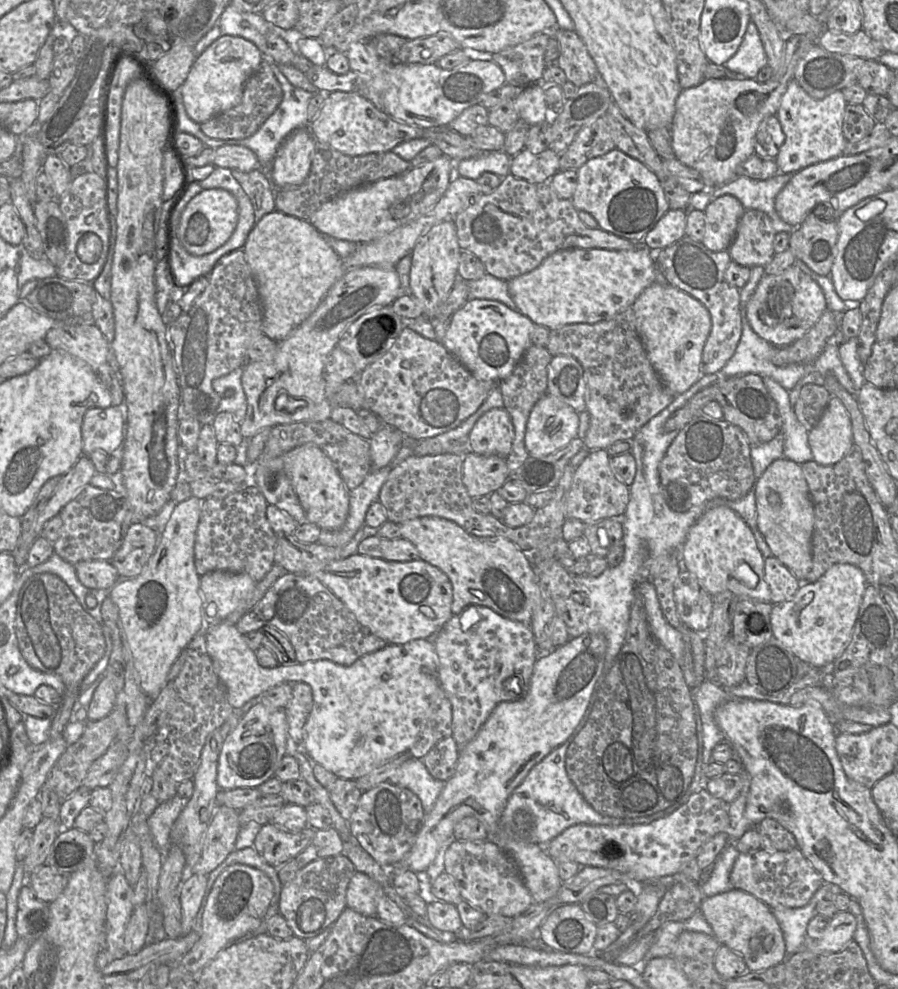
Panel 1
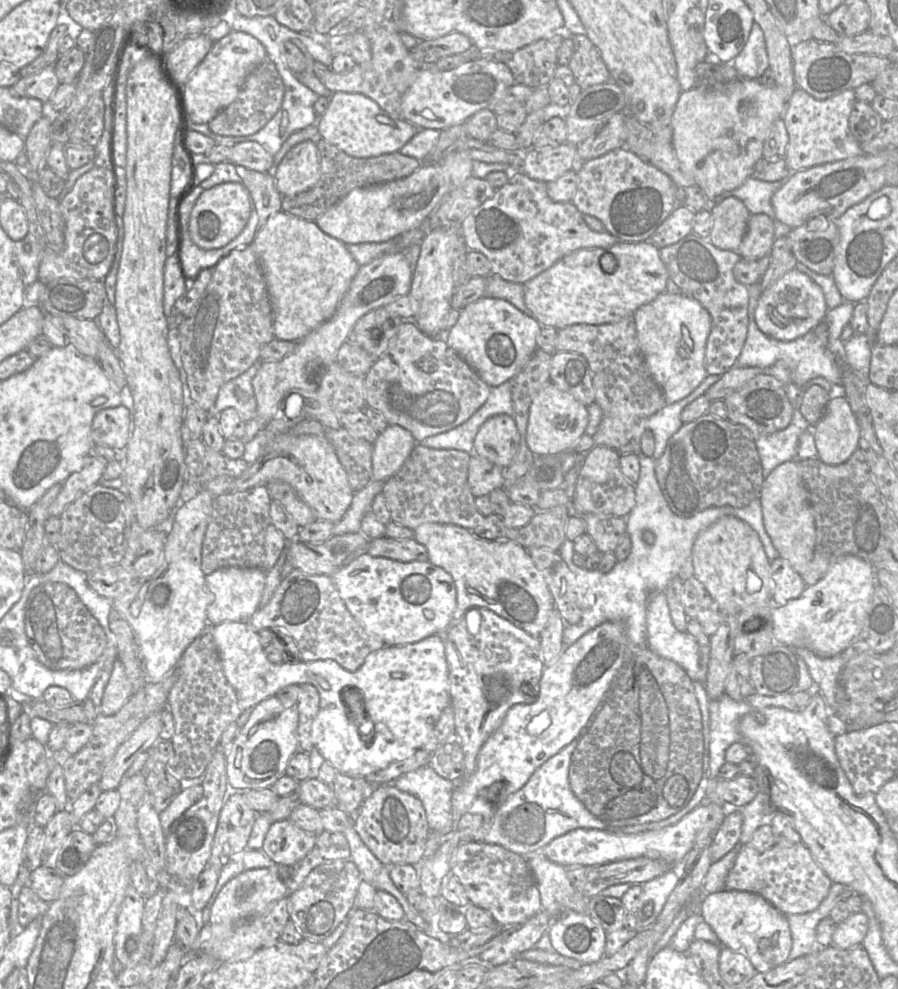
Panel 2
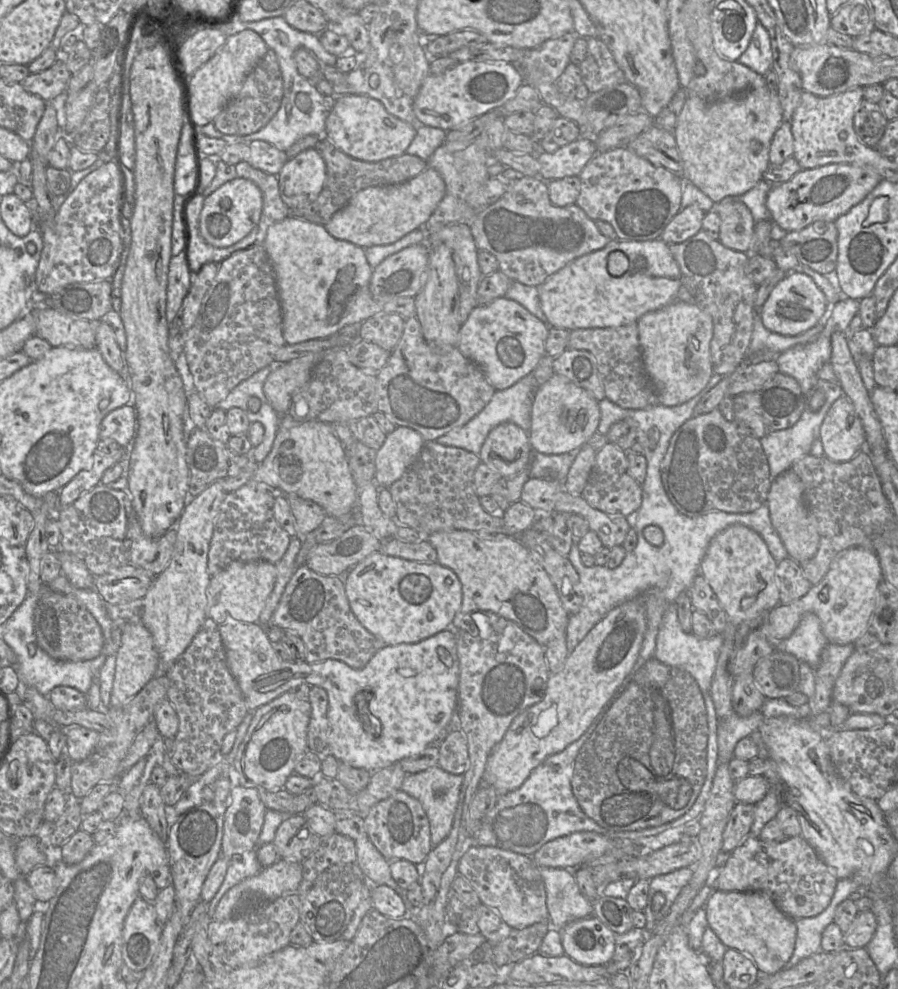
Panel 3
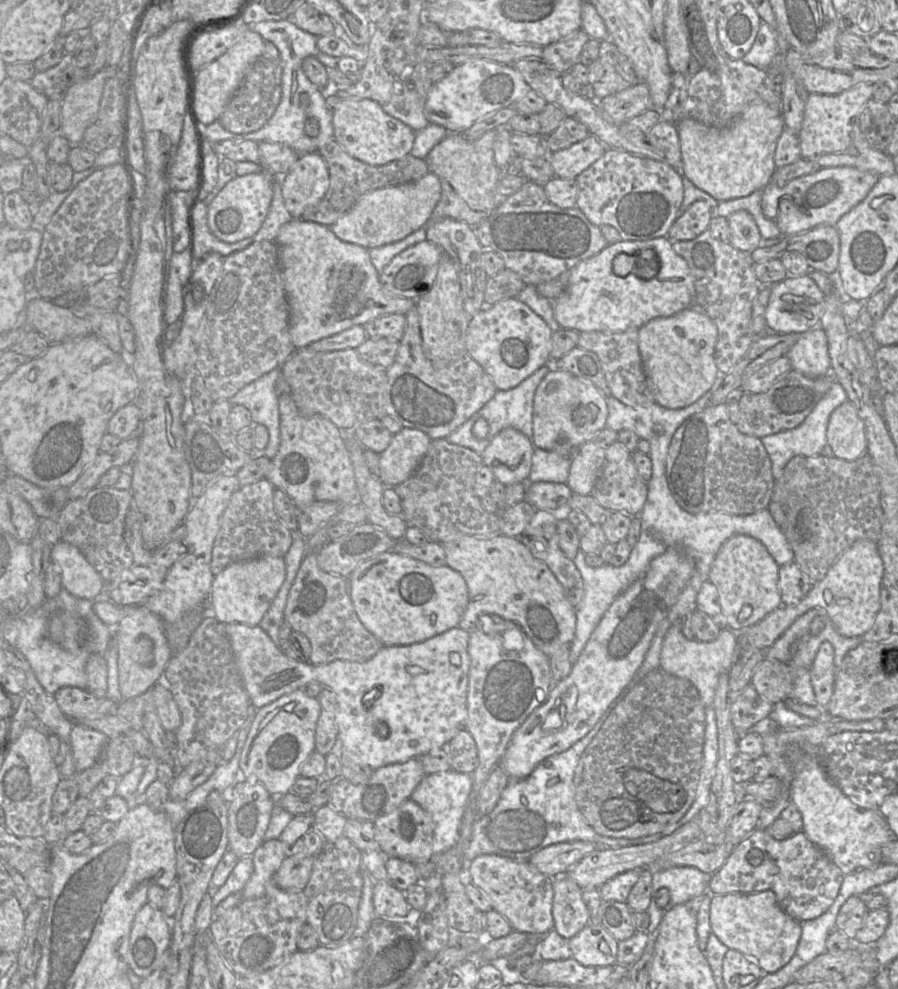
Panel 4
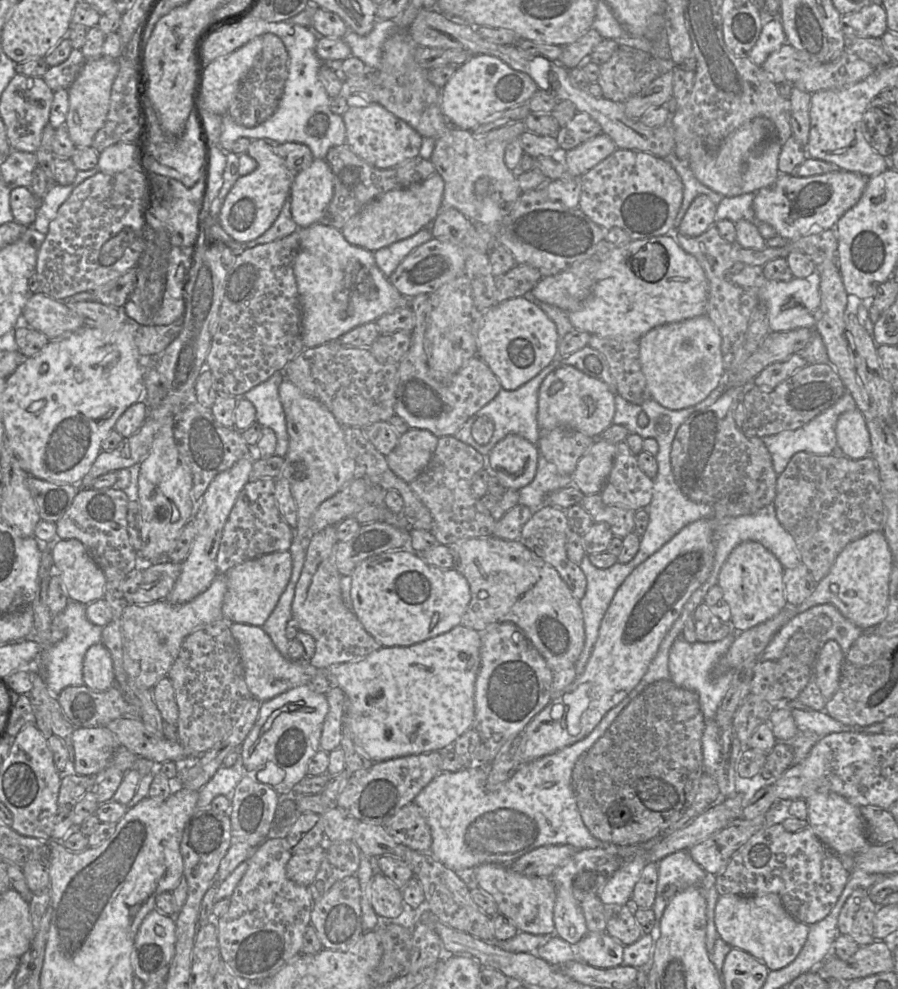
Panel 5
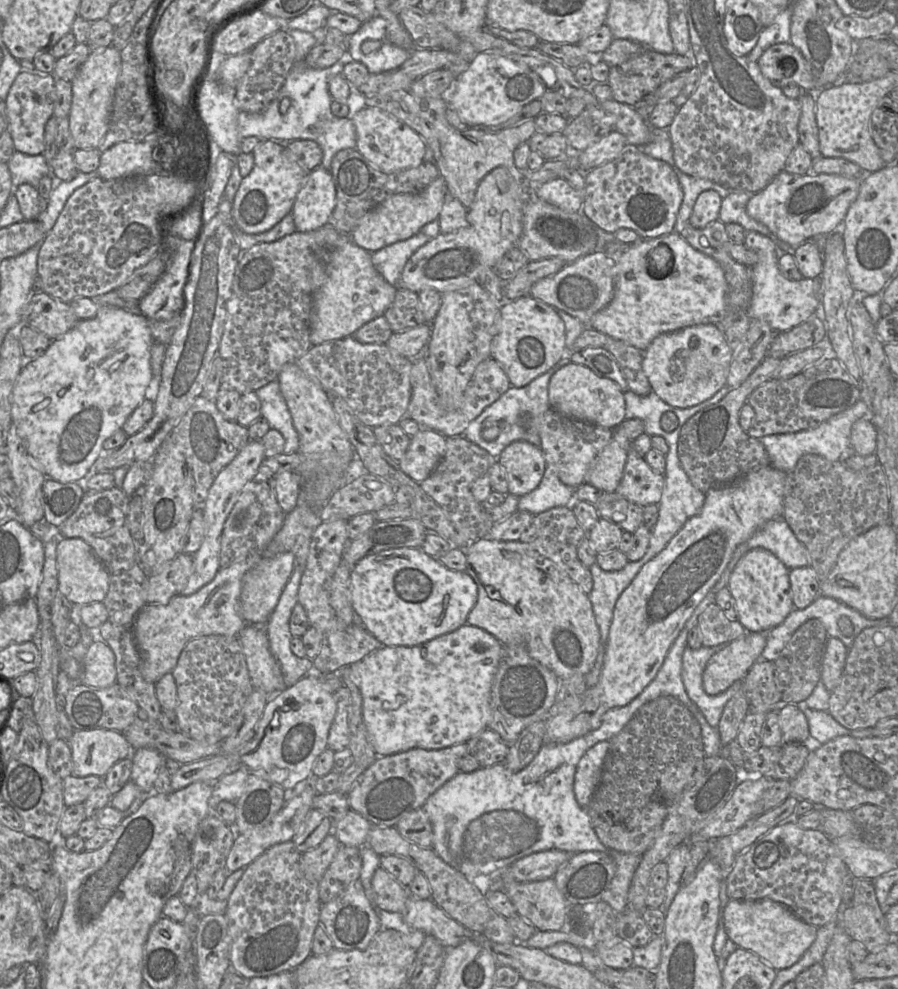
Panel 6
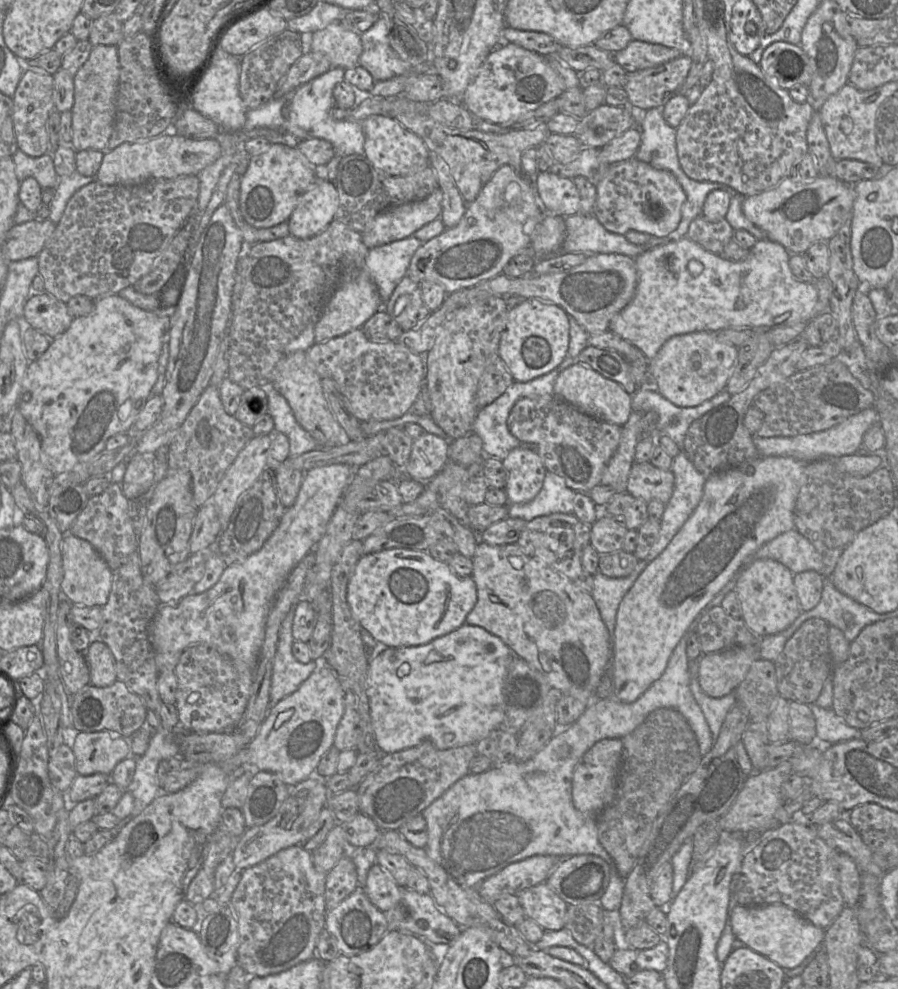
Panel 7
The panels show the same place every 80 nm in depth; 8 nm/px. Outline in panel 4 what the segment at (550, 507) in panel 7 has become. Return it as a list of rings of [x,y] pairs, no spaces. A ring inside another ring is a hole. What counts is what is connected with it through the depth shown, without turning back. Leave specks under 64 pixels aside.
[[[534,449],[528,479],[523,481],[525,493],[533,482],[546,481],[566,483],[572,457],[565,457],[551,450]]]

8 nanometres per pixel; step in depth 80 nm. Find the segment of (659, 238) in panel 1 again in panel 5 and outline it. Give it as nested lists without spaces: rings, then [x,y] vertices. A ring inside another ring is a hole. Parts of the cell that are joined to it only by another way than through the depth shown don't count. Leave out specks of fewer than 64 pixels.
[[[705,194],[694,198],[682,218],[677,231],[695,237],[705,232],[716,222],[717,205]]]

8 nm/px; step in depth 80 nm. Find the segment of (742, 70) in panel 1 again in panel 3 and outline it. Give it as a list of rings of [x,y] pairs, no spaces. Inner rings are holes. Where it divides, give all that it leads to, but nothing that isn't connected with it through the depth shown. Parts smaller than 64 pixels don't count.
[[[759,22],[746,51],[737,61],[760,75],[772,68],[771,41],[766,28]]]

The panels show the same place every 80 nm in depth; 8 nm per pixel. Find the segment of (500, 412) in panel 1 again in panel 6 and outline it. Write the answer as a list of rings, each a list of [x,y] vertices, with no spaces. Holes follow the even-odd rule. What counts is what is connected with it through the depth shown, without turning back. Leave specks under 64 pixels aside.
[[[524,440],[511,442],[497,461],[506,472],[508,492],[518,497],[539,485],[546,468],[541,449]]]

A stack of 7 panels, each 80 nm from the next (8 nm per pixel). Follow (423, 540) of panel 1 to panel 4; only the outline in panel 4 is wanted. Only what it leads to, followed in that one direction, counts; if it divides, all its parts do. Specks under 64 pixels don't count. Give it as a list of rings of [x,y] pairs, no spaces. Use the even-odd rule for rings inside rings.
[[[503,534],[493,537],[464,535],[442,544],[446,554],[446,565],[458,571],[466,581],[469,601],[458,627],[472,631],[482,614],[497,615],[517,623],[534,645],[551,657],[559,650],[570,649],[575,636],[576,609],[567,600],[563,587],[548,566],[533,557],[530,550],[518,537]]]

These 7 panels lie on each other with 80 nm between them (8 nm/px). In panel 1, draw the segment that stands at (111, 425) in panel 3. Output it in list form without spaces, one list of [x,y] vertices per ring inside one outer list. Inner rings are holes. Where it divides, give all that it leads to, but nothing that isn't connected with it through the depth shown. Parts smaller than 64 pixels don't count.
[[[119,406],[90,408],[81,426],[83,455],[89,456],[94,450],[103,450],[111,455],[124,444],[124,419]]]

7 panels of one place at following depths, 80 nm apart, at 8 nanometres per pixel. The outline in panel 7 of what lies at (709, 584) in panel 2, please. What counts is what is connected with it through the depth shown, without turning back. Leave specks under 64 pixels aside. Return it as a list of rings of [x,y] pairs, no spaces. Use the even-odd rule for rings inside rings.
[[[768,558],[757,559],[741,569],[734,591],[740,601],[742,620],[757,637],[785,630],[802,612],[793,575],[786,566]]]

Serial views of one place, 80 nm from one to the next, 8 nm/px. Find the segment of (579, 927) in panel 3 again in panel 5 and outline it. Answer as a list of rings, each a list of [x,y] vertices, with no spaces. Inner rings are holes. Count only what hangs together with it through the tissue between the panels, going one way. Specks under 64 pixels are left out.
[[[588,932],[573,945],[576,957],[597,968],[612,968],[623,964],[624,945],[607,932]]]

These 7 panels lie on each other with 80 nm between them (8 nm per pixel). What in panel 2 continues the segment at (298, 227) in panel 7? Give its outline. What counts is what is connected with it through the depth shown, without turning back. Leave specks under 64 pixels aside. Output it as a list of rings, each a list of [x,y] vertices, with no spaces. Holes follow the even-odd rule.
[[[312,140],[295,145],[275,170],[276,188],[284,196],[295,196],[312,188],[320,177],[320,156]]]

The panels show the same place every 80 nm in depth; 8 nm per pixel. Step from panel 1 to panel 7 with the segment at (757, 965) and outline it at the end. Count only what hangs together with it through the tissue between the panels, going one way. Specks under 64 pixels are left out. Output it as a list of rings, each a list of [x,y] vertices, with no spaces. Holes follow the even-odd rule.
[[[731,895],[728,912],[736,939],[744,942],[748,948],[770,959],[784,970],[800,965],[808,956],[815,954],[824,941],[825,935],[822,928],[815,926],[783,904],[736,905],[736,899]]]

